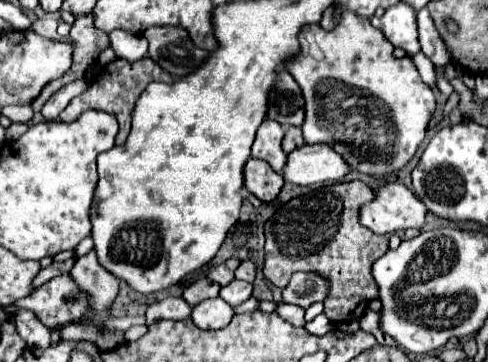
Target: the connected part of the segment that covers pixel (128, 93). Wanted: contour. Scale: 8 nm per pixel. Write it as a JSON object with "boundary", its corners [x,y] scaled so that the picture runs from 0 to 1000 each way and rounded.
{"boundary":[[[293,157],[277,174],[264,174],[264,169],[252,169],[252,163],[236,163],[232,174],[215,180],[199,213],[186,224],[182,246],[154,268],[137,301],[125,312],[125,334],[154,334],[162,329],[162,318],[178,301],[203,301],[203,307],[215,307],[215,312],[227,312],[240,323],[244,334],[244,373],[240,373],[240,401],[252,401],[252,390],[260,384],[264,373],[264,356],[268,356],[268,307],[277,296],[277,279],[281,268],[293,257],[293,246],[314,229],[314,224],[334,224],[334,229],[350,229],[350,207],[342,196],[334,196],[326,180],[318,180],[318,169],[309,169],[305,157]]]}

